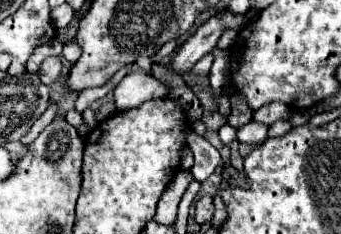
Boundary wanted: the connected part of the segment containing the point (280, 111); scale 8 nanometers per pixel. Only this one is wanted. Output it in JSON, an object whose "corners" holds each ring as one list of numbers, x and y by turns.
{"corners":[[271,101,253,113,253,121,265,123,265,125,273,125,277,119,289,119,289,117,291,117,291,109,279,101]]}

